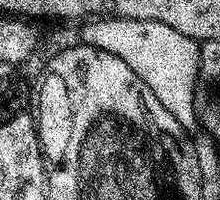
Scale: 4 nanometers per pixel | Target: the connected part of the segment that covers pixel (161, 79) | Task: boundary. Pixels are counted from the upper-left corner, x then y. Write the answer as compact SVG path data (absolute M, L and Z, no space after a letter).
M96 17L87 19L78 26L78 40L85 45L92 45L101 51L109 51L129 63L133 75L161 99L161 107L181 123L188 131L200 128L199 116L195 114L195 85L199 81L199 46L200 42L165 27L165 23L156 21L138 21L128 17Z

